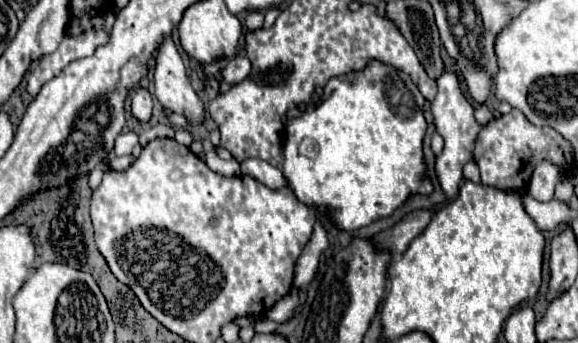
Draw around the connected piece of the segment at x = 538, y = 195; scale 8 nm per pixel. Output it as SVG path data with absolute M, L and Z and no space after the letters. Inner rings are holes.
M540 163L532 173L528 193L538 201L548 203L554 199L554 187L560 179L562 179L562 171L558 171L558 167L554 167L552 163Z

